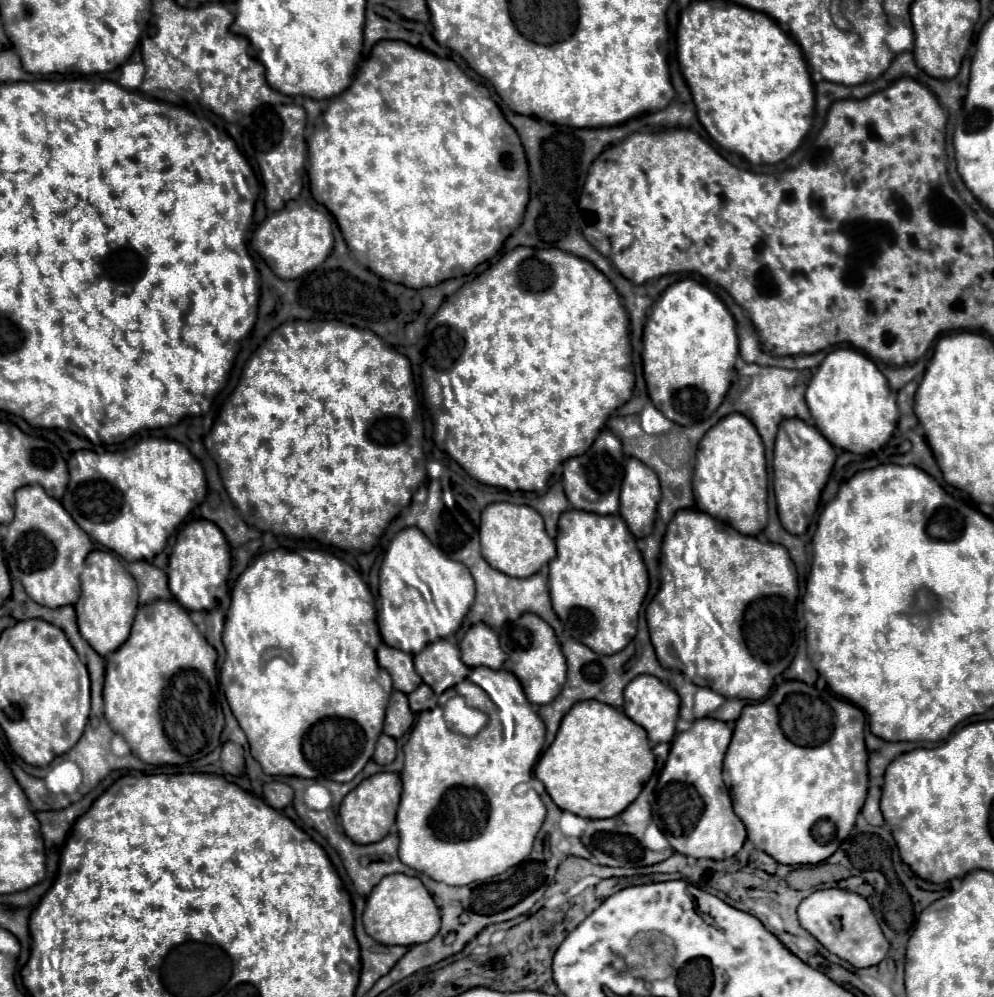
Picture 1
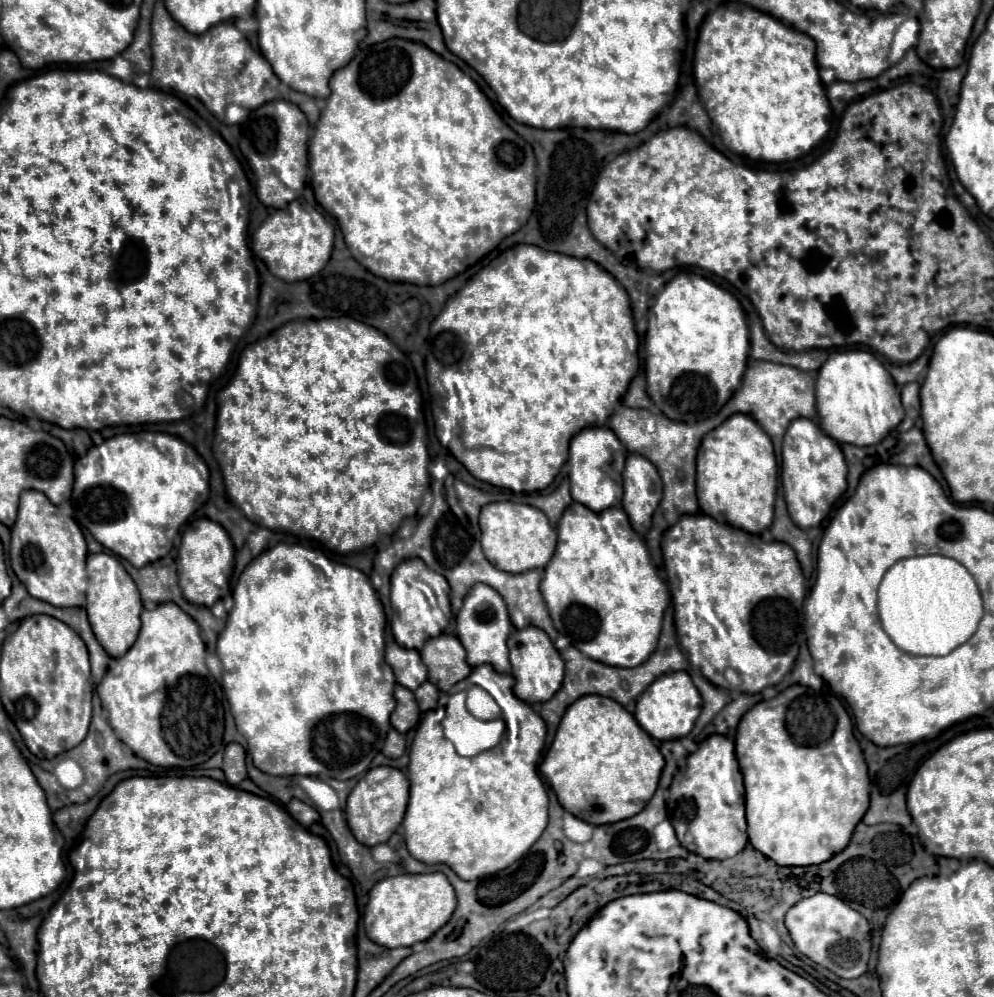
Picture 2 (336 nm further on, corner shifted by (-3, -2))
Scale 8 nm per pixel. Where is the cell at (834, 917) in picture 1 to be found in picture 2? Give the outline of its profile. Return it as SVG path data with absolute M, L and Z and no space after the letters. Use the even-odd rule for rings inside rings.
M817 892L811 898L803 898L787 912L785 926L799 952L809 956L813 962L829 968L837 976L859 978L861 974L867 972L871 956L869 922L837 896Z

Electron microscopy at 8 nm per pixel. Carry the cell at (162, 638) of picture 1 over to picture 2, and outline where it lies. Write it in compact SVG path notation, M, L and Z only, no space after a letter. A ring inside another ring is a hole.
M163 602L153 610L143 610L141 622L143 626L135 644L125 656L115 658L109 664L107 674L97 686L101 704L109 714L109 724L119 740L149 764L163 768L189 768L197 764L197 756L199 764L203 764L223 746L223 710L219 704L223 700L223 692L205 664L207 652L199 636L199 626L189 614L175 606L175 602Z

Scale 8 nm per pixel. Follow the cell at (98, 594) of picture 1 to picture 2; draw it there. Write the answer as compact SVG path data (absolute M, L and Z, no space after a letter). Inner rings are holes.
M89 554L87 556L87 616L93 628L95 638L107 650L109 656L123 656L135 642L141 620L139 614L143 610L139 590L121 562L111 554Z

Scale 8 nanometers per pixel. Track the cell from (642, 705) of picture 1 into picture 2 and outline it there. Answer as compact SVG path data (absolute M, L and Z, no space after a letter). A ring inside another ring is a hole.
M671 672L661 678L657 678L639 698L637 698L637 710L635 718L639 726L655 740L679 740L685 738L697 716L701 712L701 696L697 688L691 682L691 676L687 672Z

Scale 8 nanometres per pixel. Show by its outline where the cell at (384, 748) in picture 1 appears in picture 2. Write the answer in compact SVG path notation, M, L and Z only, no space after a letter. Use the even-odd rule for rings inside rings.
M391 728L387 734L387 740L385 740L385 746L383 746L383 754L387 758L399 758L403 752L405 752L405 738L403 738L403 734L399 734L397 730Z

